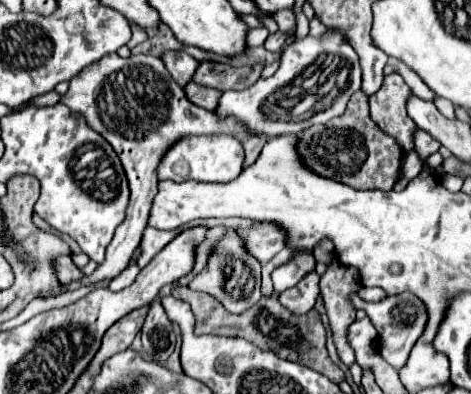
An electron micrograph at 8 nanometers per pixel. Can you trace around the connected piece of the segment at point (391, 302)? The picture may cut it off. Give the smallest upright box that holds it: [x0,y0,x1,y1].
[364,293,426,369]

